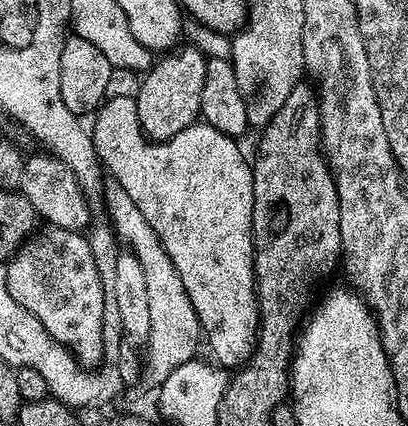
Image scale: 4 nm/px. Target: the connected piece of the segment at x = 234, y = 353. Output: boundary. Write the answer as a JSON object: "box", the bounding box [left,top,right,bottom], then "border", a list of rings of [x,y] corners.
{"box":[91,95,257,369],"border":[[[125,95],[119,96],[118,99],[113,98],[106,98],[102,102],[92,116],[92,119],[94,118],[93,123],[91,122],[93,144],[97,150],[97,156],[101,159],[102,168],[108,172],[116,183],[123,185],[127,197],[131,197],[131,201],[135,201],[135,209],[139,209],[139,213],[143,213],[147,225],[155,231],[155,237],[163,245],[167,257],[171,257],[171,261],[175,265],[175,273],[179,273],[179,281],[183,281],[183,289],[187,289],[187,297],[199,317],[201,334],[204,342],[206,344],[209,342],[209,351],[214,355],[212,358],[222,368],[240,369],[245,366],[245,362],[251,357],[253,346],[257,343],[257,286],[253,283],[253,168],[250,160],[247,155],[245,159],[240,145],[237,144],[240,142],[234,136],[225,135],[222,131],[204,121],[191,124],[187,129],[183,129],[183,133],[175,133],[175,137],[171,137],[162,143],[150,141],[146,139],[139,125],[136,98],[129,96],[128,99]]]}

